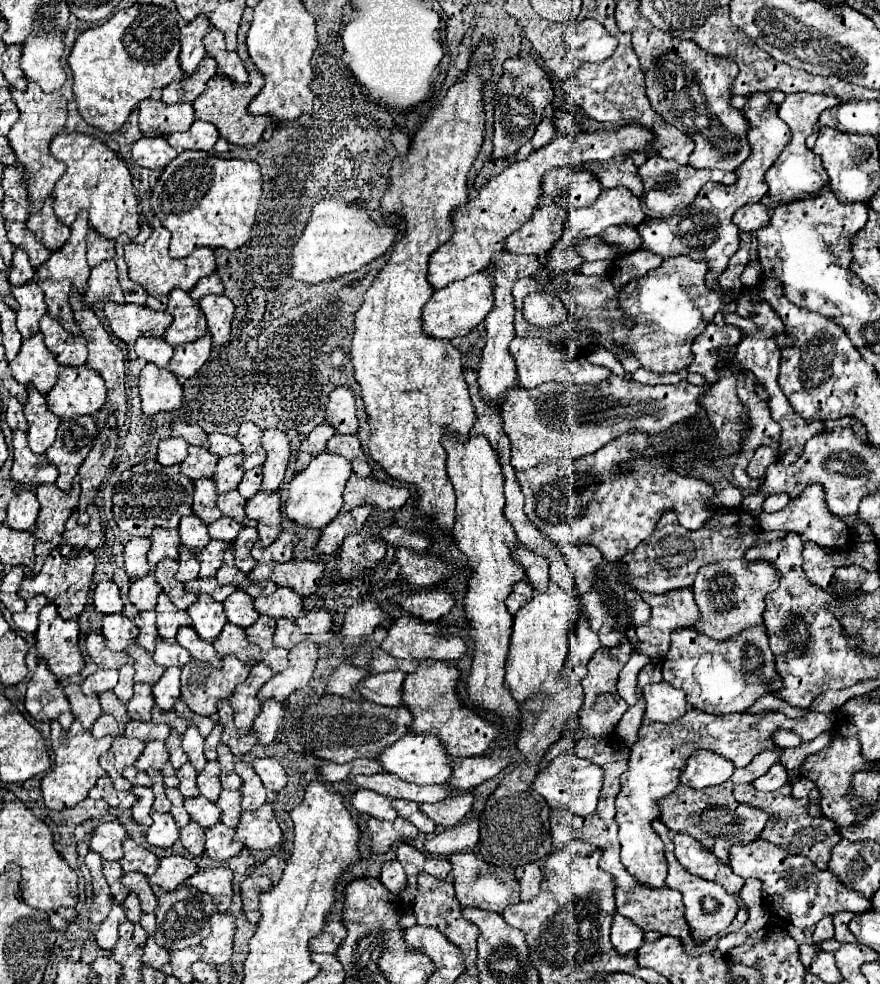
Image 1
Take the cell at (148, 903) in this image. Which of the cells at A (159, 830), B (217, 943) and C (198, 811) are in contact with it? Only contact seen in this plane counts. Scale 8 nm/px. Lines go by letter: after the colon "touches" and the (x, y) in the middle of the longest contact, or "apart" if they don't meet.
A: apart
B: apart
C: apart

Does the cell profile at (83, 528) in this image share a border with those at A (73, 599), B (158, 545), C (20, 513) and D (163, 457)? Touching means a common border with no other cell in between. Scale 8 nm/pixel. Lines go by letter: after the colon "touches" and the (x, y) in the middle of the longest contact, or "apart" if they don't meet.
A: touches (72, 557)
B: apart
C: apart
D: apart

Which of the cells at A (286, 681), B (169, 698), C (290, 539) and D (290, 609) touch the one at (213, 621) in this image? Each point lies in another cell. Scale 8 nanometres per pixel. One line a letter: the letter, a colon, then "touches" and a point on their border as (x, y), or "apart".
A: apart
B: apart
C: apart
D: apart

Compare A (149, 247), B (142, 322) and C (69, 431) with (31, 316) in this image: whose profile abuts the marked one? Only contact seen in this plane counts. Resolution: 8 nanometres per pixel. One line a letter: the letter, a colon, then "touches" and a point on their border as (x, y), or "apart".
A: apart
B: apart
C: apart

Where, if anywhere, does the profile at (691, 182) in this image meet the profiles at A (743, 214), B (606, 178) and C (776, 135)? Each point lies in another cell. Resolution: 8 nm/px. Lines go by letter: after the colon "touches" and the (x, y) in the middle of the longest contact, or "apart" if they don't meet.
A: apart
B: touches (641, 181)
C: touches (699, 192)

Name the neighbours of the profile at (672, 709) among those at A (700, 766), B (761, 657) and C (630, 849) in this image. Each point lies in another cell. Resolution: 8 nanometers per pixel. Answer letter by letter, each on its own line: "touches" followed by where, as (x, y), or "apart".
A: apart
B: touches (678, 689)
C: touches (672, 721)

